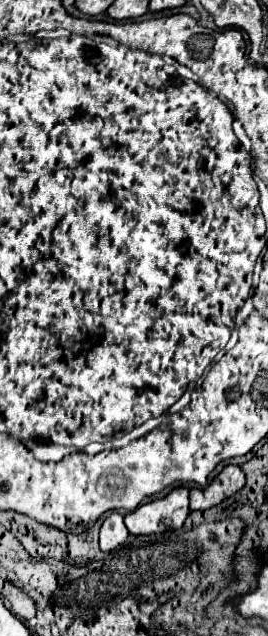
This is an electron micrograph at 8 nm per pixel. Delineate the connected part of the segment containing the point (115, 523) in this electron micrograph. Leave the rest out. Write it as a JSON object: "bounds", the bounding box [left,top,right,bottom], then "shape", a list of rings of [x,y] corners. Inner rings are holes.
{"bounds":[99,513,129,551],"shape":[[[111,513],[105,523],[101,525],[101,533],[99,533],[99,547],[101,551],[111,551],[115,547],[119,547],[125,539],[127,539],[129,531],[123,523],[123,515],[119,513]]]}

